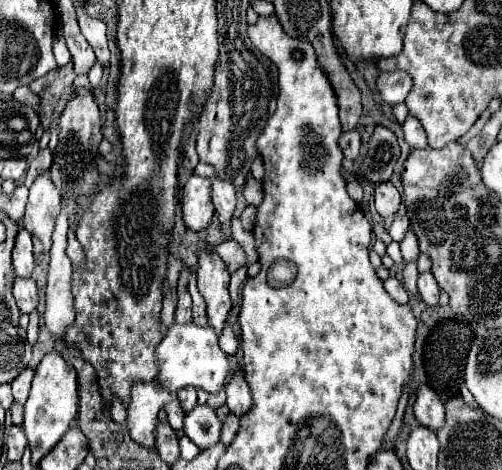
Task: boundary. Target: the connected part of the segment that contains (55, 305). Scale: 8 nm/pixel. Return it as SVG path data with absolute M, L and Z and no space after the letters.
M62 198L61 211L56 217L54 229L54 245L52 245L52 259L48 271L48 287L46 287L46 313L44 313L44 325L58 339L62 339L66 327L74 321L74 307L70 293L72 263L66 255L68 215L69 204L65 198Z

